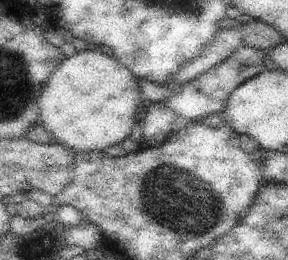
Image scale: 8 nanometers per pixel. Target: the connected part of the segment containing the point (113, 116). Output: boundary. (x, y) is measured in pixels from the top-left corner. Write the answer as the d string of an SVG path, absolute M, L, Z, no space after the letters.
M86 49L65 57L44 84L39 122L65 148L104 152L138 132L143 99L139 80L114 55Z

